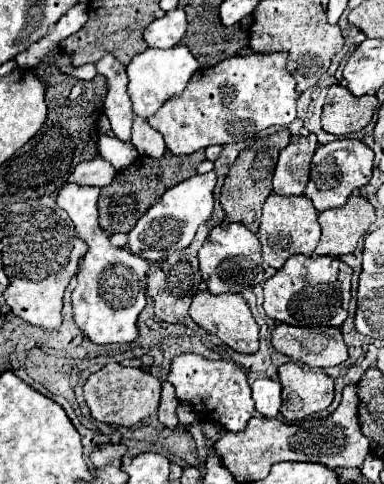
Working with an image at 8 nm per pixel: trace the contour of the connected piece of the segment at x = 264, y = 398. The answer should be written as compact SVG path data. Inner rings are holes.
M257 378L253 384L253 400L257 412L267 418L275 418L281 408L281 384L271 378Z

